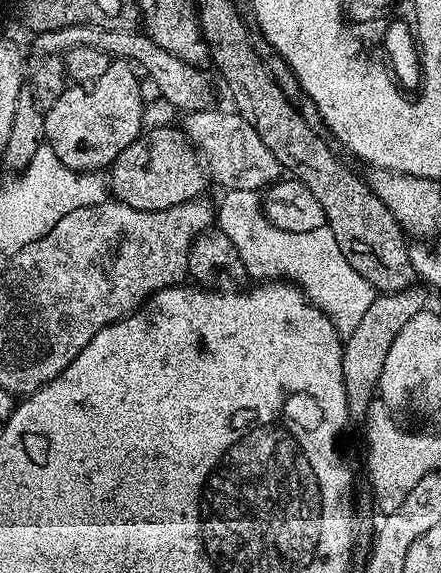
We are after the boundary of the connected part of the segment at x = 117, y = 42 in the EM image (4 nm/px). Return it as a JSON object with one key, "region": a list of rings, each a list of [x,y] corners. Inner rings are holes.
{"region":[[[69,26],[52,32],[44,32],[33,39],[34,46],[39,55],[56,54],[65,55],[70,49],[90,45],[109,54],[111,59],[122,60],[133,64],[135,67],[146,69],[148,77],[154,81],[154,86],[159,90],[161,101],[172,104],[175,111],[189,112],[192,110],[208,110],[215,105],[214,90],[210,87],[208,79],[202,75],[199,67],[178,58],[172,52],[156,45],[150,35],[145,32],[133,30],[105,30],[99,26]]]}

